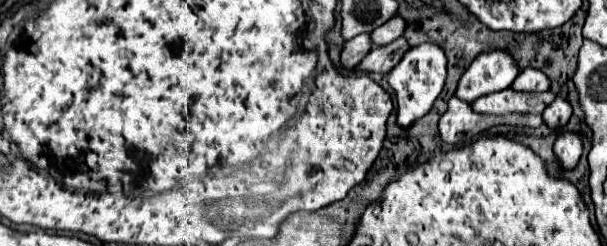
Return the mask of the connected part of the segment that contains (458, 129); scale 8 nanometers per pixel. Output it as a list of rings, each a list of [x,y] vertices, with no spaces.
[[[453,96],[449,100],[447,112],[439,120],[439,132],[441,138],[449,144],[461,144],[467,140],[477,138],[481,132],[489,130],[497,124],[515,124],[515,126],[541,126],[543,116],[541,114],[479,114],[471,108],[469,102]]]

